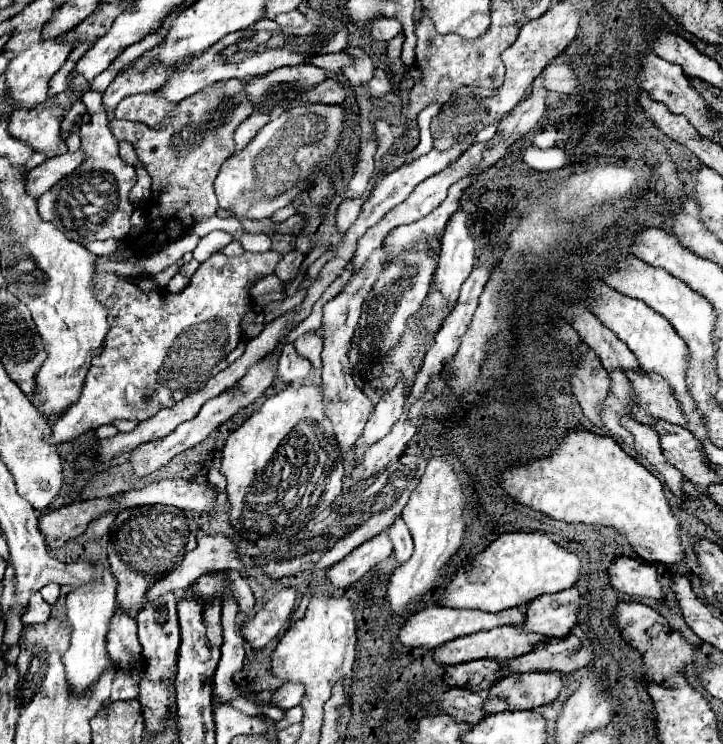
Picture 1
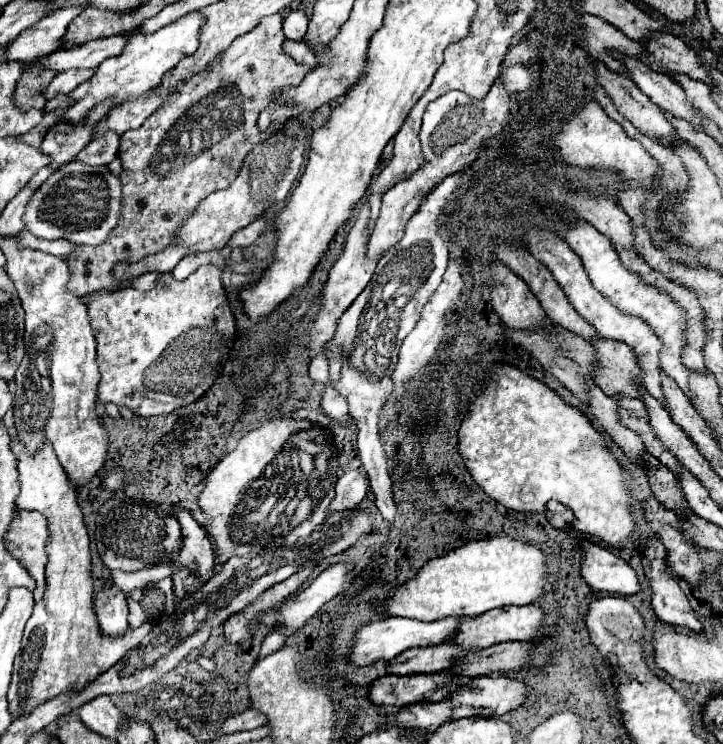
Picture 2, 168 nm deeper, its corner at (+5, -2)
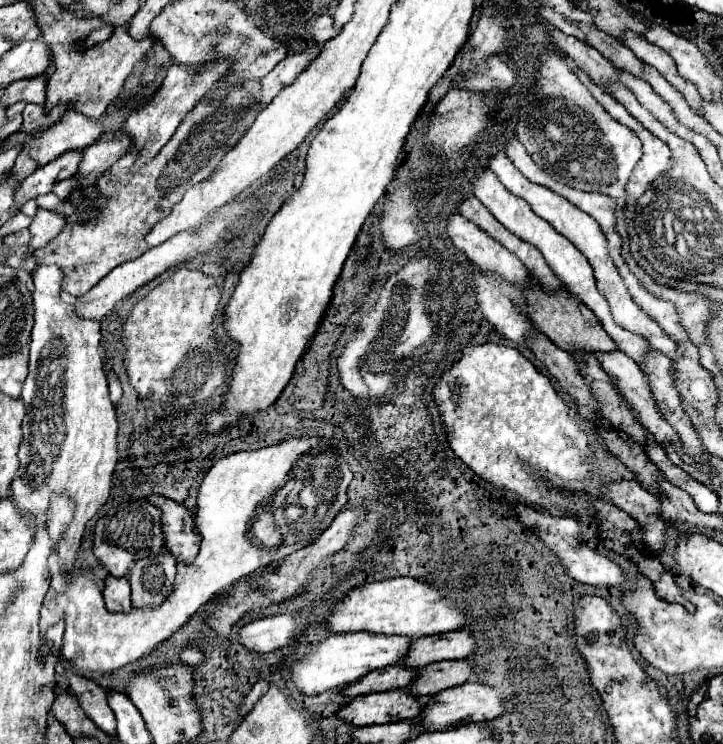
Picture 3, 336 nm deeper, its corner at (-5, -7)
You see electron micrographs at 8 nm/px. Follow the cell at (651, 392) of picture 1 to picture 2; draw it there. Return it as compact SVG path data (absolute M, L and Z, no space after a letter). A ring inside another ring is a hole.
M598 338L598 342L590 342L598 354L598 370L594 370L596 384L606 390L608 396L616 398L618 394L640 398L638 386L634 382L640 380L638 360L630 346L616 340Z

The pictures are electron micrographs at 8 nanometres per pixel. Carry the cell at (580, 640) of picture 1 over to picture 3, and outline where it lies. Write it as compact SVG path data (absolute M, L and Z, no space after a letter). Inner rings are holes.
M438 661L432 665L426 665L416 683L412 683L410 691L418 695L432 697L444 689L458 687L468 681L468 675L474 673L474 665L468 661Z

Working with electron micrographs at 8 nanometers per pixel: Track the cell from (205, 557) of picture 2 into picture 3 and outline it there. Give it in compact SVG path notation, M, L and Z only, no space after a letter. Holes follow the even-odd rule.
M152 495L148 501L162 509L164 515L164 533L168 535L168 549L172 555L182 559L182 563L192 563L200 551L200 535L194 529L194 513L184 505L164 499L162 495Z

